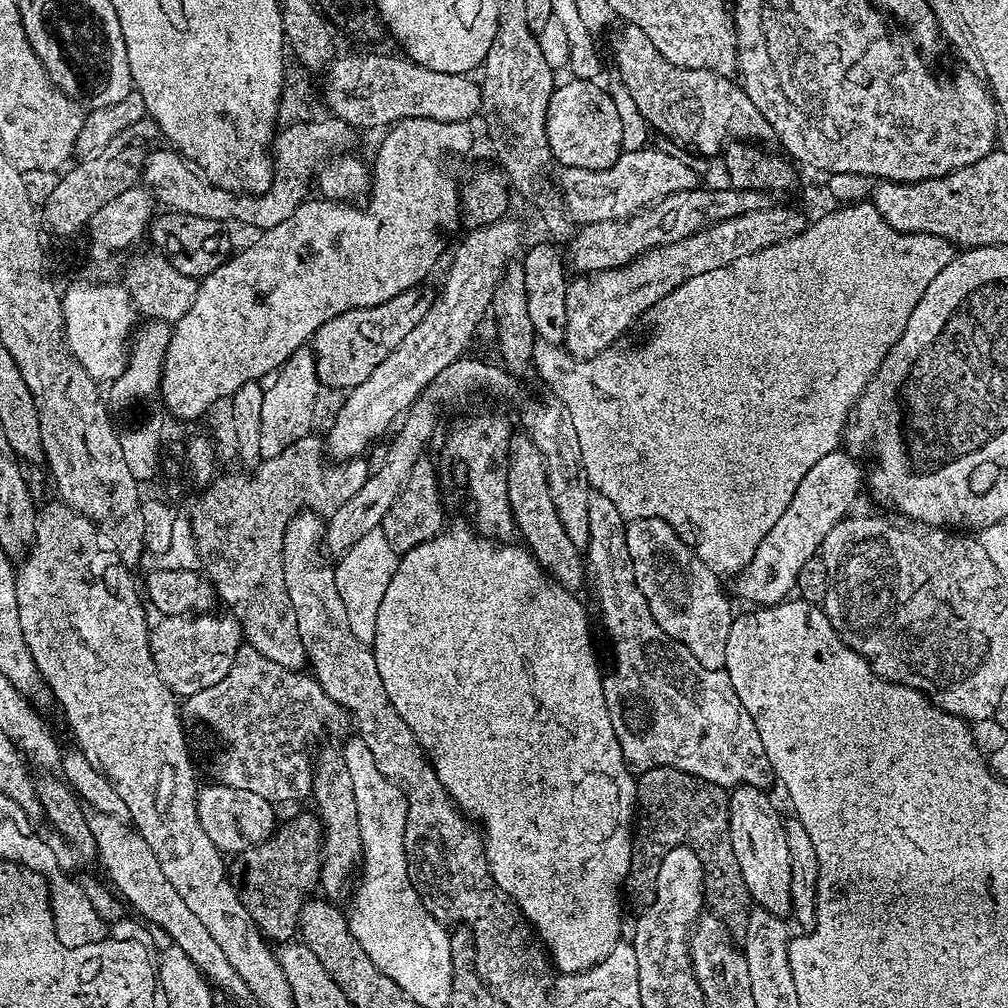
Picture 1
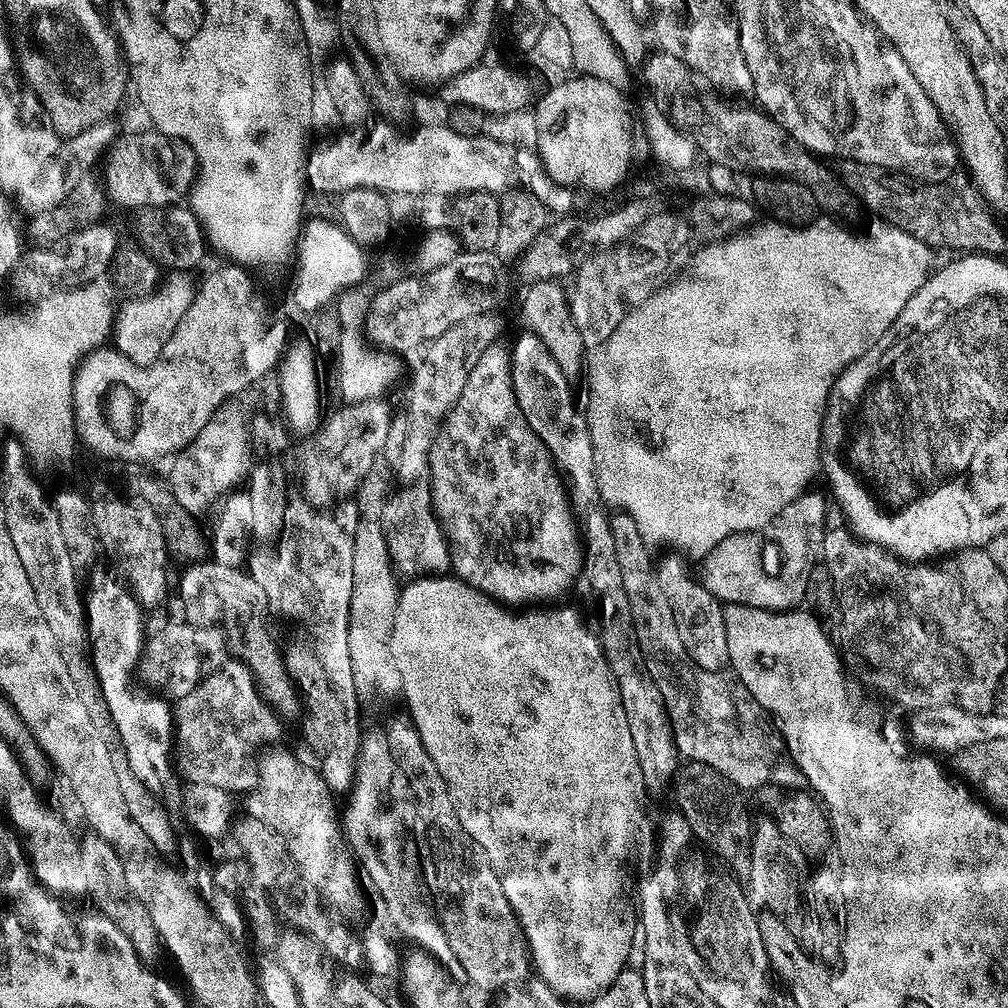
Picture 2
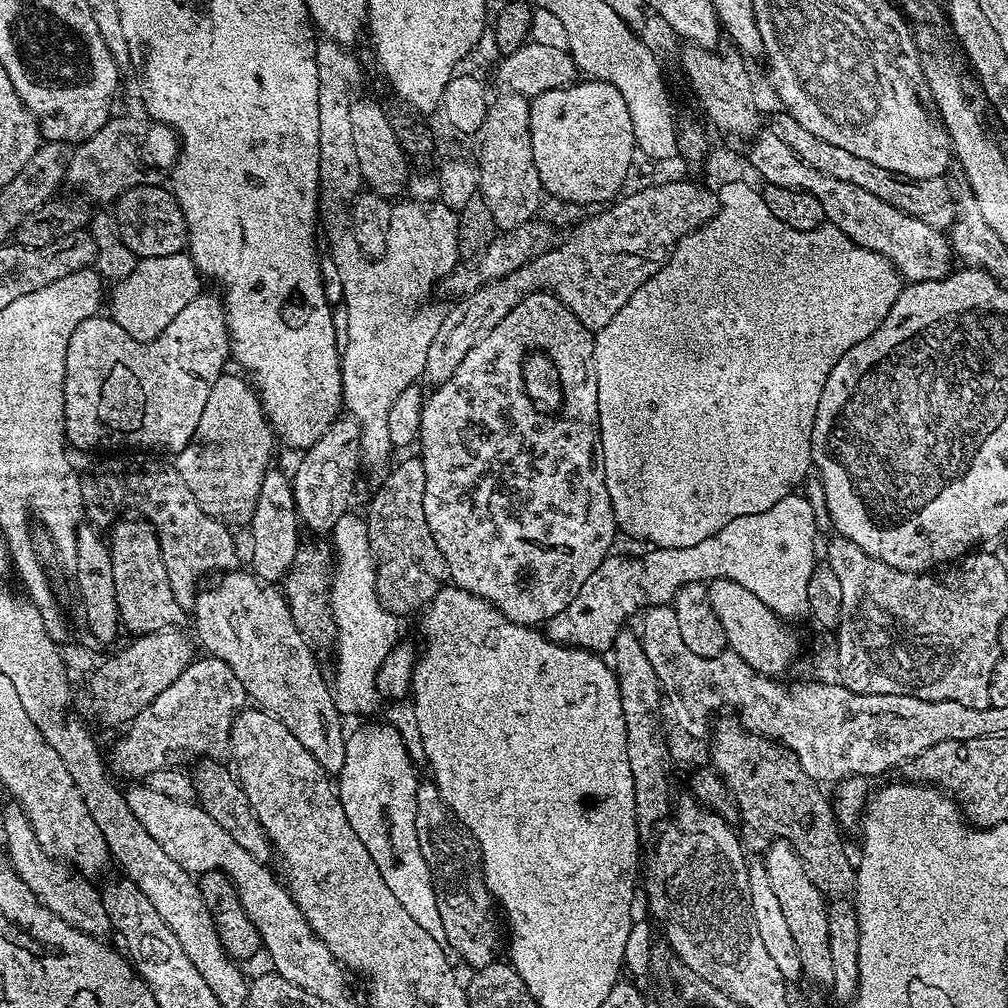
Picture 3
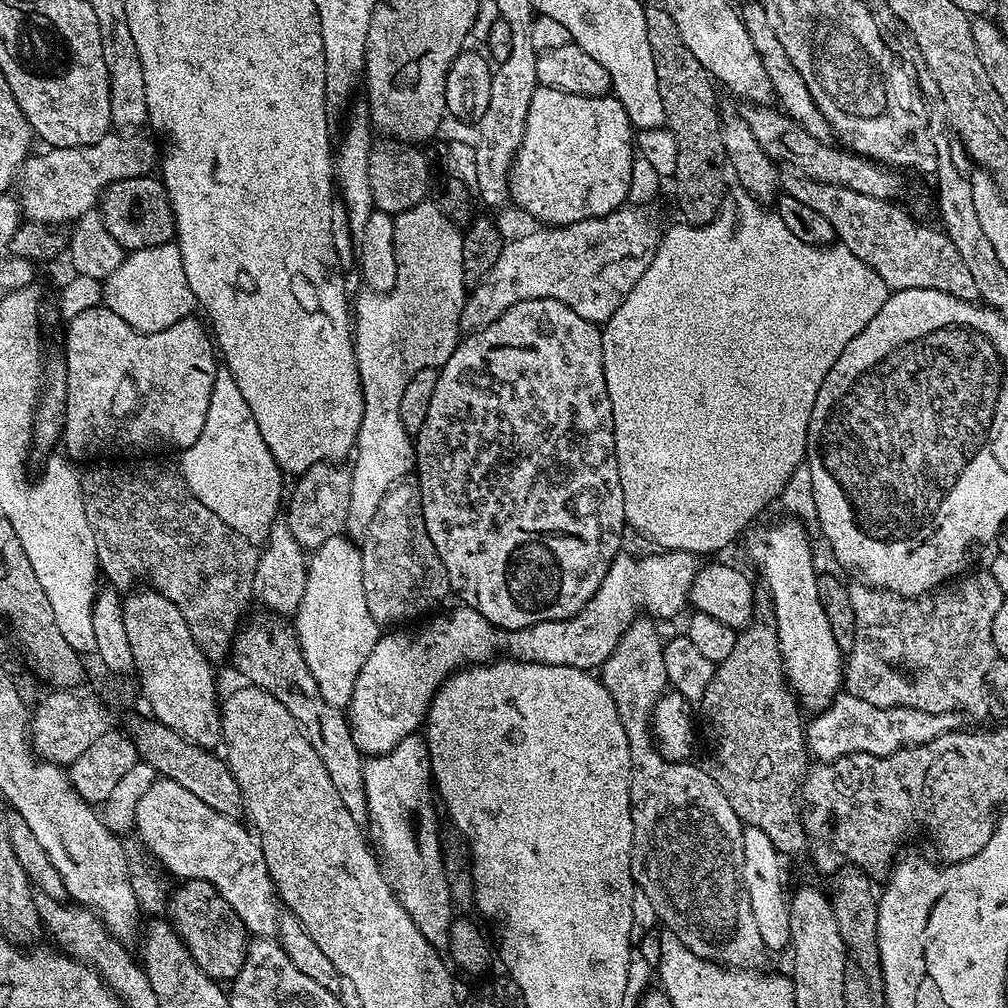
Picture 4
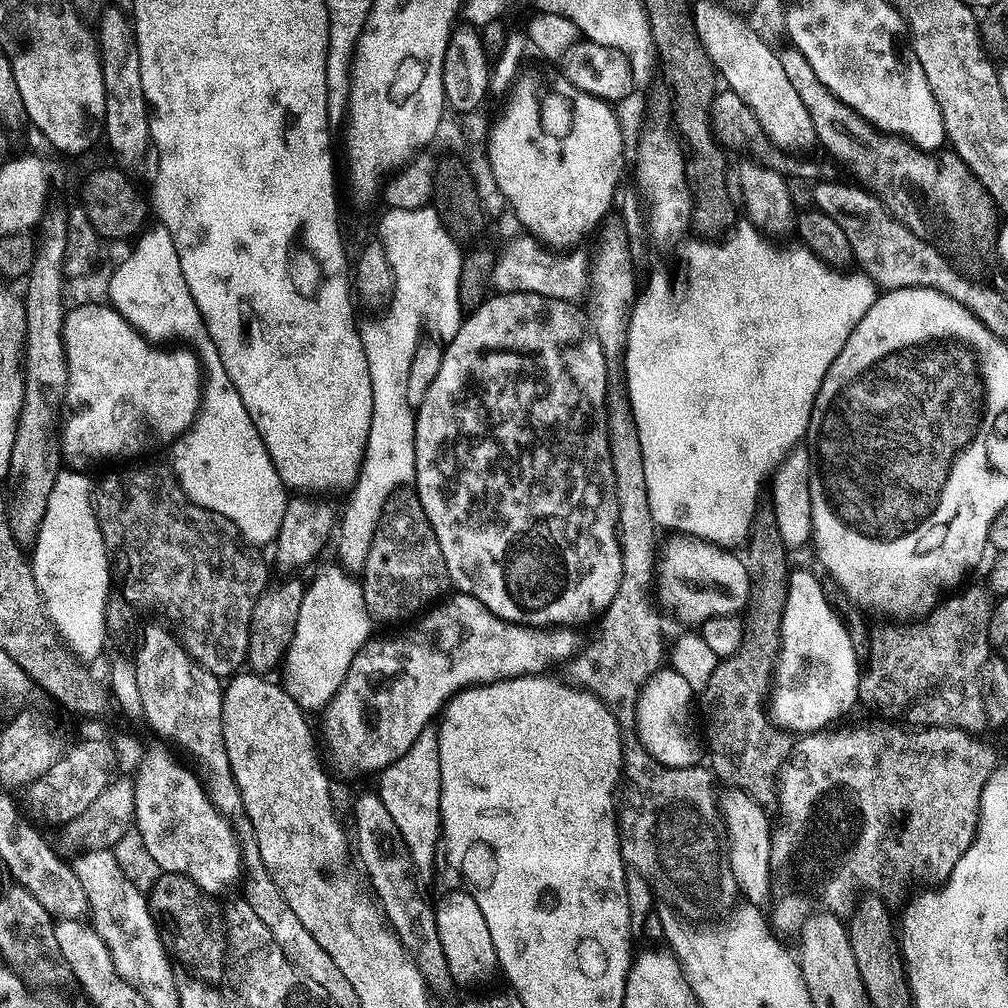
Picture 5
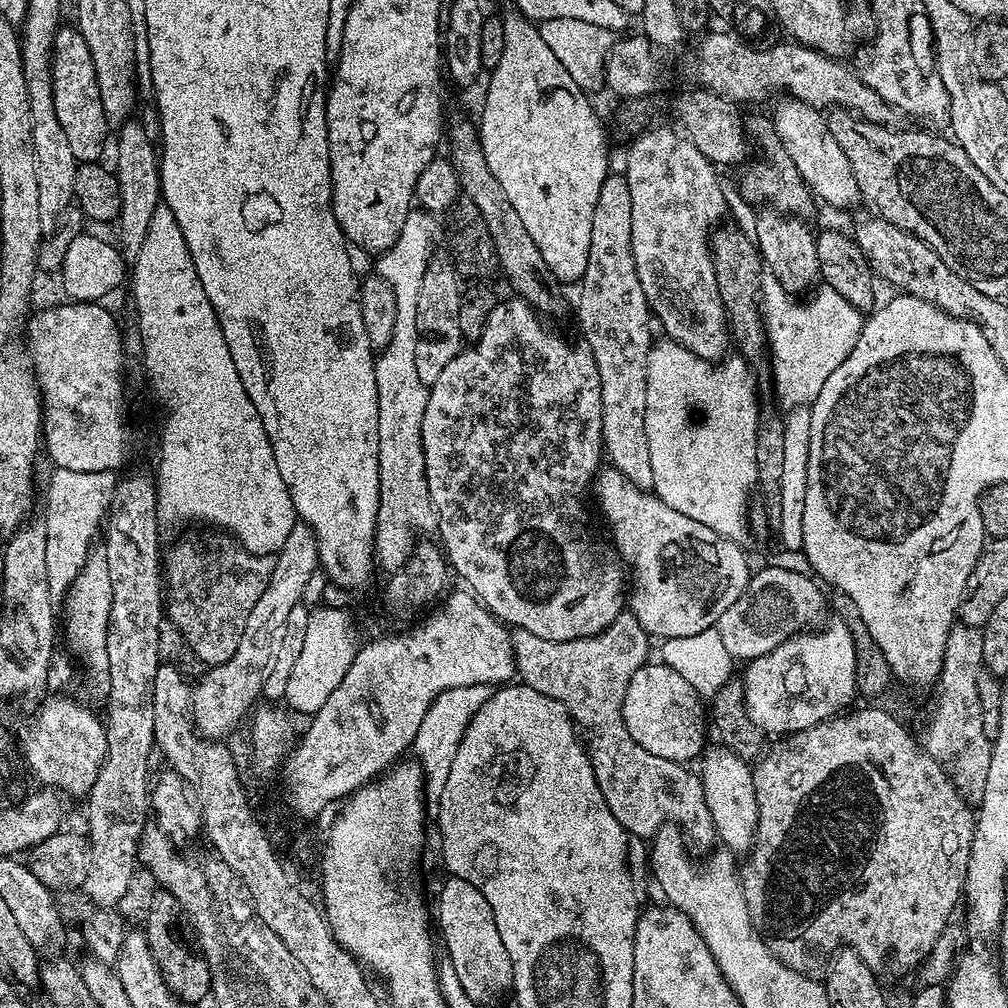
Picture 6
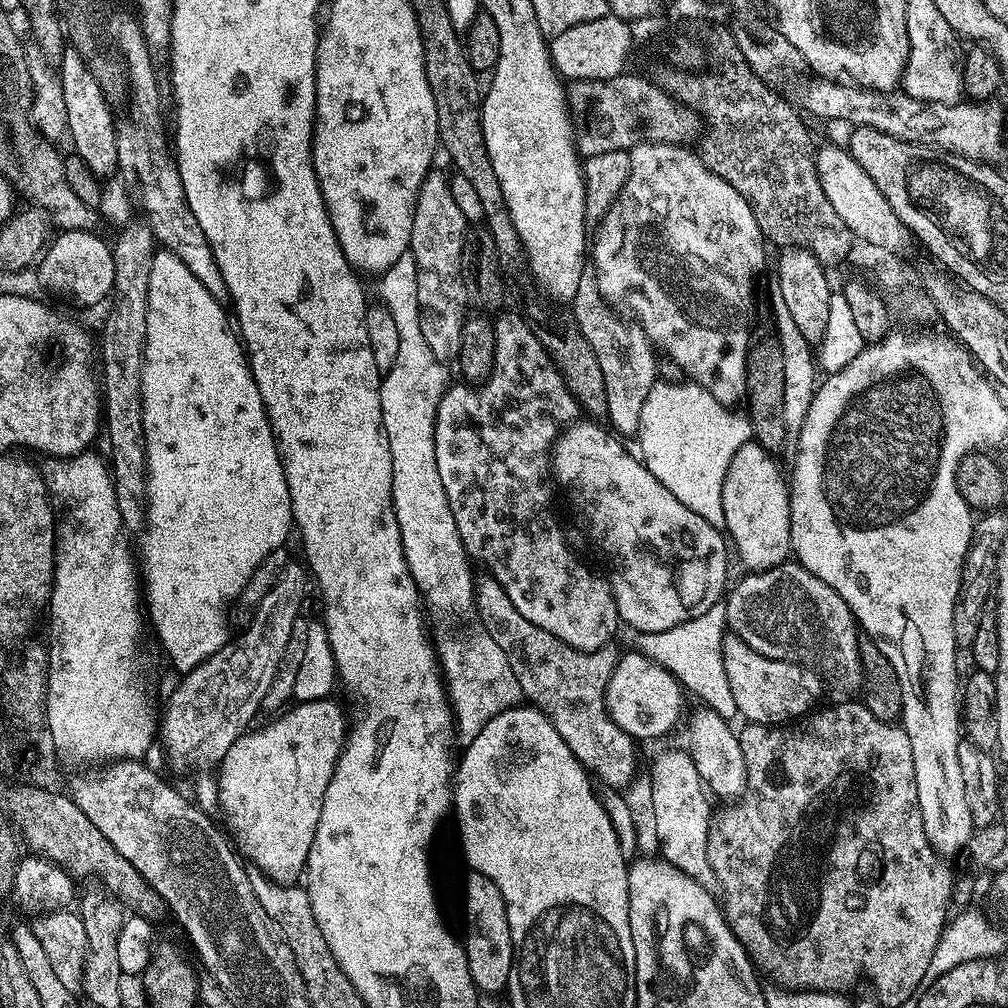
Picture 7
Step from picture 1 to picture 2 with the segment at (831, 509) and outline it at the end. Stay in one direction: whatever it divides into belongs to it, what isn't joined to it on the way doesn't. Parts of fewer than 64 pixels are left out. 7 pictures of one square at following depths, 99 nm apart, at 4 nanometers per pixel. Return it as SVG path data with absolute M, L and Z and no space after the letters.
M809 490L764 528L727 536L717 548L711 548L702 558L699 579L721 602L769 610L795 609L803 601L806 578L810 578L810 570L821 555L827 516L827 502Z

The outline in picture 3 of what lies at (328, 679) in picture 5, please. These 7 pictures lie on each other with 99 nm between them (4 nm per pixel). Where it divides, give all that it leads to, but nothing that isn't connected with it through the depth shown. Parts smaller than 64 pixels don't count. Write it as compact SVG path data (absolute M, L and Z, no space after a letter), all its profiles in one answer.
M349 510L342 518L338 518L330 533L334 571L331 573L328 602L336 623L336 677L331 677L330 687L341 717L368 718L382 703L382 697L376 690L376 675L390 650L398 643L398 616L388 612L379 601L376 593L375 559L372 557L368 538L368 521L363 515L355 516L354 512Z

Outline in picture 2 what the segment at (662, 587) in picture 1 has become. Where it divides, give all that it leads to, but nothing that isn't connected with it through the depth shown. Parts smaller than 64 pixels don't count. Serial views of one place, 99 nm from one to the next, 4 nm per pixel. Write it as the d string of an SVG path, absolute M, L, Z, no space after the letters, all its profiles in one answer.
M668 560L664 565L659 565L658 580L668 584L664 588L663 599L666 601L668 608L672 611L674 626L678 630L678 638L682 638L682 646L686 654L698 667L710 671L718 671L728 664L728 647L726 646L726 622L724 621L724 609L721 601L710 594L710 590L699 579L690 577L684 573L684 568L676 560Z

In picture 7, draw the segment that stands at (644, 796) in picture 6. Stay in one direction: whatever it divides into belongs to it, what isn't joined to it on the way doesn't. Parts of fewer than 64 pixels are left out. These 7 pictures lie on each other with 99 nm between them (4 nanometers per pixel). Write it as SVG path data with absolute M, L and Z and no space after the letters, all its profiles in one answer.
M487 583L475 589L474 612L478 620L480 616L479 627L494 638L502 654L506 654L506 662L510 662L510 670L514 670L514 678L518 678L523 699L548 715L574 758L578 758L580 765L599 783L601 780L605 789L624 790L636 776L638 744L614 723L607 702L607 690L621 653L615 652L612 646L583 652L554 638L554 634L546 634L546 630L534 626L534 622L514 610L514 602L510 602L500 584Z

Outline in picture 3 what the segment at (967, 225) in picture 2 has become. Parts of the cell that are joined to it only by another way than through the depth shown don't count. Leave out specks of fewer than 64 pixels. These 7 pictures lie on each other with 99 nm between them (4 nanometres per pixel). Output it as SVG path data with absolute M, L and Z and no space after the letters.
M780 114L774 124L774 131L778 138L782 138L782 142L786 142L786 146L793 148L806 163L818 170L818 174L826 178L838 178L838 182L850 182L850 186L859 186L866 190L866 194L882 198L886 206L894 206L894 210L902 210L902 214L916 218L931 228L948 230L956 221L956 201L947 183L941 178L910 180L897 172L882 170L882 166L874 166L874 162L869 162L858 154L850 154L850 150L842 150L842 146L834 146L818 138L818 134L810 134L804 124L799 124L793 116L787 114Z

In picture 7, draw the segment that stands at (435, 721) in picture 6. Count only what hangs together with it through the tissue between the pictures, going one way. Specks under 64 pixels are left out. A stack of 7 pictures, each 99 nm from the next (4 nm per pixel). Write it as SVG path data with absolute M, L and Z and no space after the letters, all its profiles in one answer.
M448 624L444 632L437 634L436 640L434 636L434 648L438 653L438 664L446 681L448 703L454 717L454 736L464 746L474 742L474 738L482 734L482 726L486 726L490 718L517 707L522 700L518 678L514 678L514 670L510 670L510 662L506 662L506 654L502 654L498 642L494 642L494 638L490 638L487 632L473 628L468 624Z

